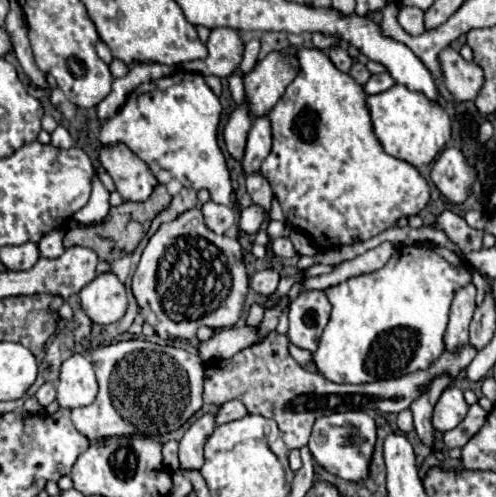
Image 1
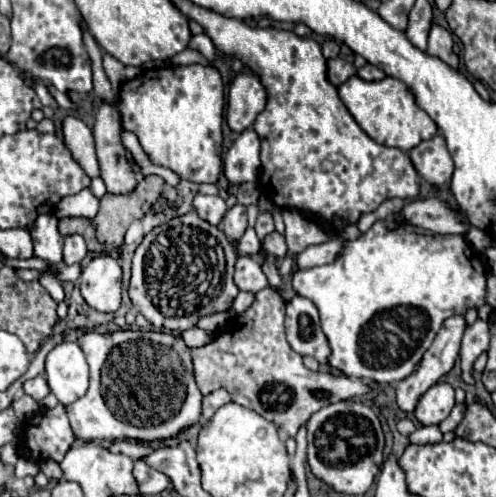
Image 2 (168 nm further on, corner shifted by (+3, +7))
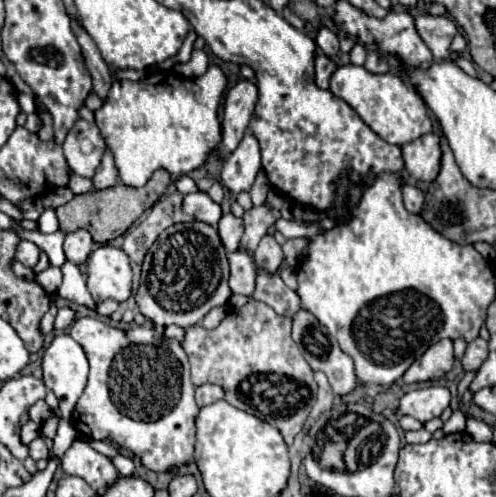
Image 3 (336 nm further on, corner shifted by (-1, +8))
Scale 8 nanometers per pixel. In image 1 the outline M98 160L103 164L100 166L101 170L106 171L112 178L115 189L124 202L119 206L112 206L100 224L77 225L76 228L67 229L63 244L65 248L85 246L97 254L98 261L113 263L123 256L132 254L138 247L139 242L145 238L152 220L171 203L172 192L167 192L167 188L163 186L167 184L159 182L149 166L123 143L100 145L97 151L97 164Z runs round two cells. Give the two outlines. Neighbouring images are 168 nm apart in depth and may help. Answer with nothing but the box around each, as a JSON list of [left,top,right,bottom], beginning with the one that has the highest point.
[[96,143,159,202],[63,182,172,263]]

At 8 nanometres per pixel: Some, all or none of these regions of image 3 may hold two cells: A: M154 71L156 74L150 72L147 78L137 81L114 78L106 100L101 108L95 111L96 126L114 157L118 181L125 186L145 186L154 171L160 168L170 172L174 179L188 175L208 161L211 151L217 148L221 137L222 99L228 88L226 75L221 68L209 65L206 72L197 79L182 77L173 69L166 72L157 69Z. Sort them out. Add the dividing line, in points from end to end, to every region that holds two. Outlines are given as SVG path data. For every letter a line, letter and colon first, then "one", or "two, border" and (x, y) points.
A: one

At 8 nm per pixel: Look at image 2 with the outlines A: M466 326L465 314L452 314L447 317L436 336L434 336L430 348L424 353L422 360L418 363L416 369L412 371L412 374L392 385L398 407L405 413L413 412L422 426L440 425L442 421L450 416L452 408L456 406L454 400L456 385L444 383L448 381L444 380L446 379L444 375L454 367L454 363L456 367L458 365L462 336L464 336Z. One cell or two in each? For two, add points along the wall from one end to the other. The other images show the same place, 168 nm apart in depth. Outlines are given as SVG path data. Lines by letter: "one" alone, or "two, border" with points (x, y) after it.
A: two, border (443, 380), (437, 381), (417, 401), (415, 409), (412, 411)

